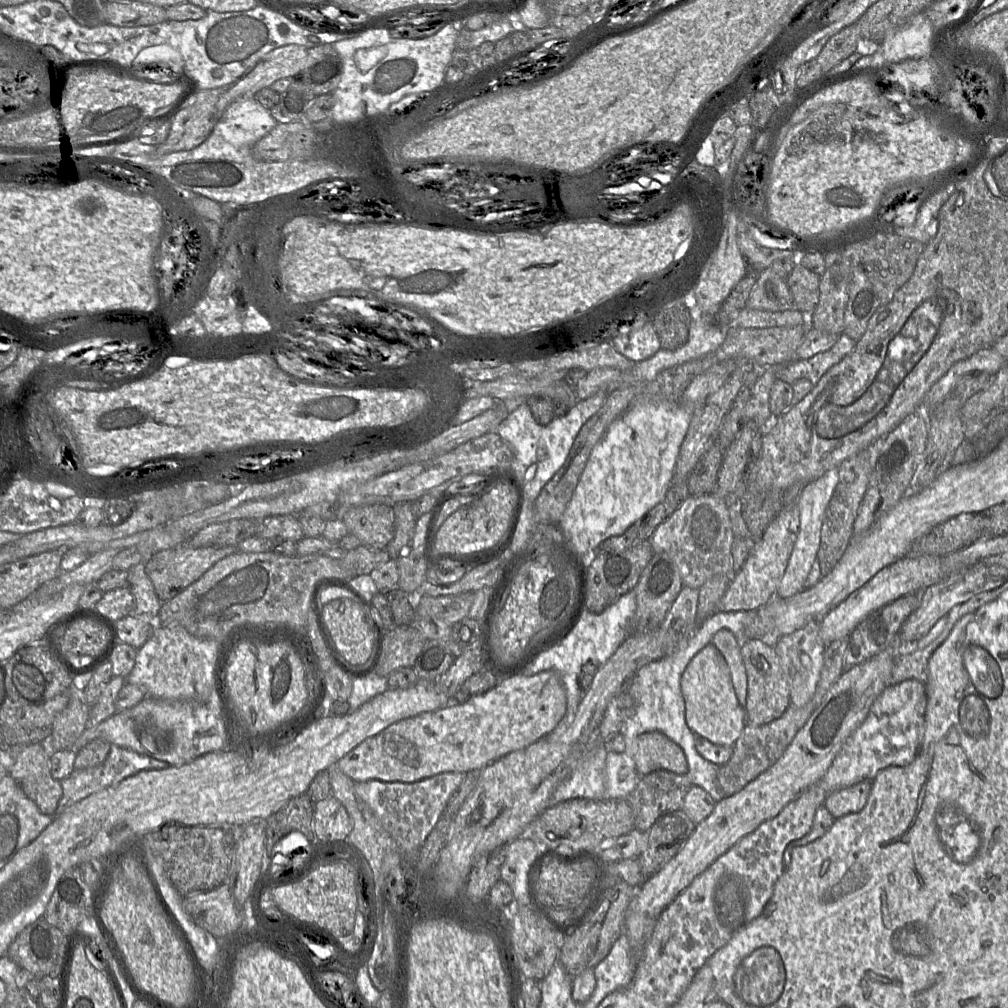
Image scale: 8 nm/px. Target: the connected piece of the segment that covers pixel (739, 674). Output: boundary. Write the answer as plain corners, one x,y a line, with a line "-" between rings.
727,629
717,631
711,642
726,660
731,674
732,685
740,705
745,708
747,696
747,676
741,655
741,644

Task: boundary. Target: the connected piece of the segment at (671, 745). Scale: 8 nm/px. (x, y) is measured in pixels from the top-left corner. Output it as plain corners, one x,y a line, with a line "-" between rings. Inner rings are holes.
659,731
645,732
637,737
633,759
640,776
658,770
679,775
688,772
687,760
681,747

